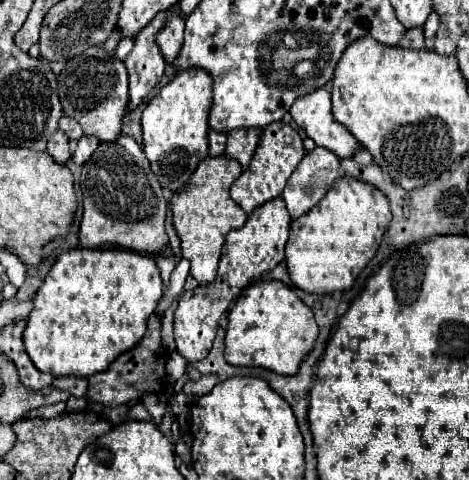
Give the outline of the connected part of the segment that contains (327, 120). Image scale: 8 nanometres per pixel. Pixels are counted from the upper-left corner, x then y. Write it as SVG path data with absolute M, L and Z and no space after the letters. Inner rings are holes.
M324 88L298 98L290 114L294 122L316 142L316 146L334 152L338 158L352 158L360 150L356 138L352 138L352 134L334 120L330 94Z

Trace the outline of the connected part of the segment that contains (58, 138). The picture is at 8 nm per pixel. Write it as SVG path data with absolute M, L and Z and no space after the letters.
M56 130L52 134L52 138L48 140L48 148L46 152L58 162L58 164L66 164L66 160L70 158L70 152L68 152L68 136L62 132L62 130Z

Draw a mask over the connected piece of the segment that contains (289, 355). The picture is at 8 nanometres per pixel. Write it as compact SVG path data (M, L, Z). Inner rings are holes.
M258 280L242 290L236 298L226 328L224 356L232 366L266 368L282 376L294 376L318 338L318 324L312 310L278 280Z

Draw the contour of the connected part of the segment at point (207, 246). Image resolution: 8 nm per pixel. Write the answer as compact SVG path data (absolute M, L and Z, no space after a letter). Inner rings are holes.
M222 156L206 158L200 162L196 172L190 176L190 182L184 190L172 196L172 216L174 228L182 242L182 256L190 260L190 274L198 284L206 286L216 278L216 268L220 260L220 250L224 238L230 230L242 228L246 222L246 212L230 198L230 186L240 176L240 162Z

